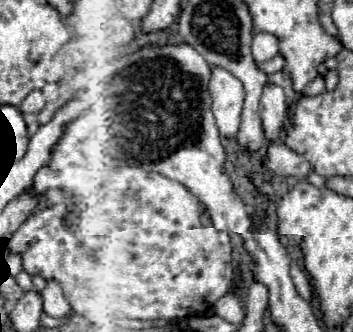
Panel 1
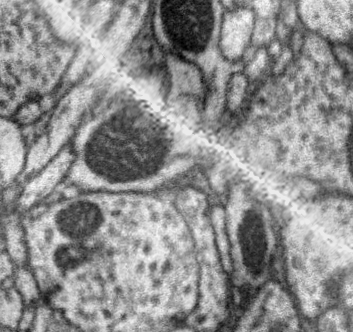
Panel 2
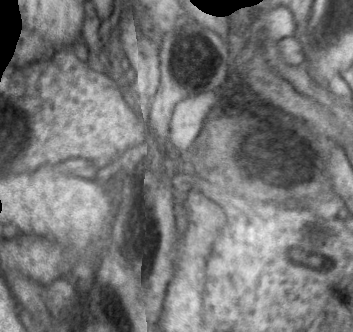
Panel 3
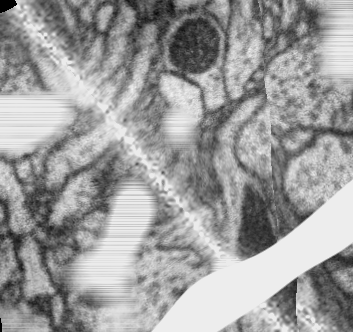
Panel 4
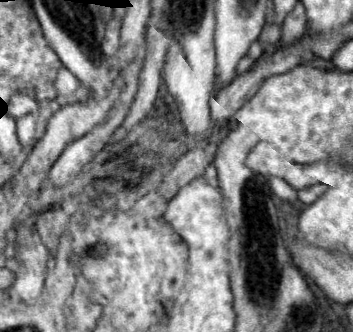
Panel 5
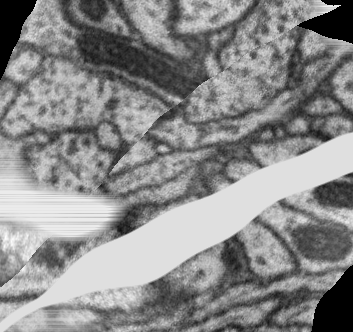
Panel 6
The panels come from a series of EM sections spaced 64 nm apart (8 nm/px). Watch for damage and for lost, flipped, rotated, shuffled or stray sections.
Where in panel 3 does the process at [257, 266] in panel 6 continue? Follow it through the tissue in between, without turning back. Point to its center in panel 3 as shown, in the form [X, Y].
[188, 118]

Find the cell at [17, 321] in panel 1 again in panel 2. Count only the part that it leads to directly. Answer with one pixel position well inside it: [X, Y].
[7, 306]

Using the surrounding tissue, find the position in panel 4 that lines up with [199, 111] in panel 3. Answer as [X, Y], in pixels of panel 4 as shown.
[175, 98]

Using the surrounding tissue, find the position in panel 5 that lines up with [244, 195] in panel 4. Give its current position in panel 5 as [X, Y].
[244, 185]

